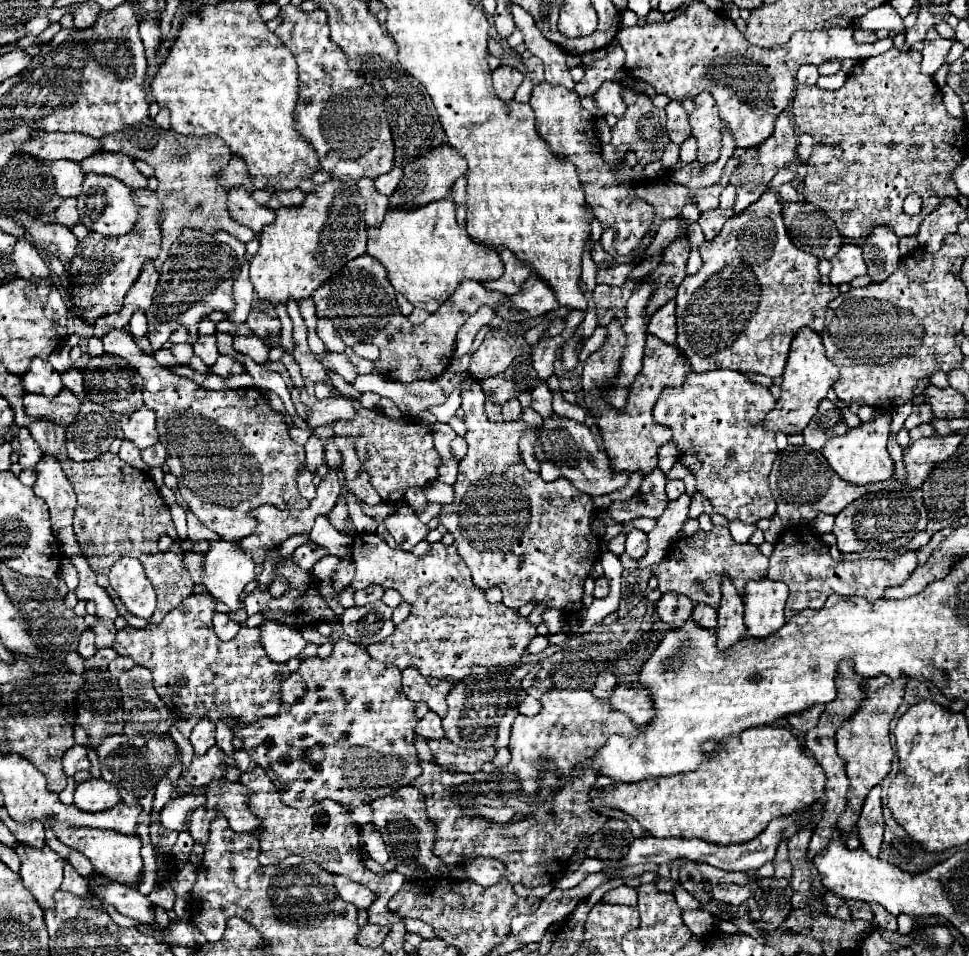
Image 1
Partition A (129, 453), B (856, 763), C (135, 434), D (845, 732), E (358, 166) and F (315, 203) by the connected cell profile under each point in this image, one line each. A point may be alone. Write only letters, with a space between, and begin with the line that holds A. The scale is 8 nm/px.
A
B D
C
E
F

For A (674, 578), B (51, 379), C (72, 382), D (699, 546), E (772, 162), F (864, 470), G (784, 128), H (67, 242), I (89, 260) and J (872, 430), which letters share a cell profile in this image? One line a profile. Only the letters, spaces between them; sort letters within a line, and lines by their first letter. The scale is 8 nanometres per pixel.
A D
B
C
E G
F J
H
I

